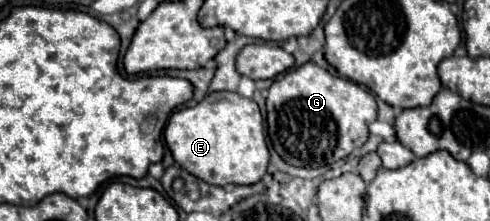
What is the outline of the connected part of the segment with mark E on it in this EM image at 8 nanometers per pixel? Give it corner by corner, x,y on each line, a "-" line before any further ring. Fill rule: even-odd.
230,91
208,93
202,103
172,113
164,139
180,167
194,177
220,187
258,183
264,177
270,159
260,107
252,99

